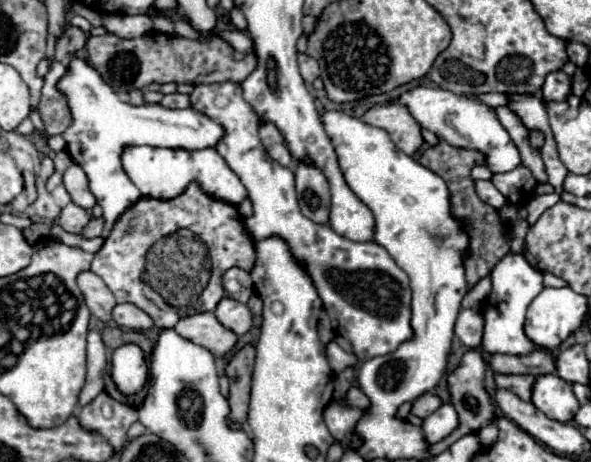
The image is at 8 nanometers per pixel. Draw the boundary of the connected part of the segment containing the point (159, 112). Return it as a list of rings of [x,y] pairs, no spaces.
[[[72,59],[66,75],[60,79],[58,89],[68,97],[72,109],[72,125],[64,131],[70,157],[86,171],[90,179],[90,191],[104,209],[104,231],[106,237],[124,209],[132,207],[142,193],[128,179],[122,169],[120,155],[126,145],[158,145],[168,149],[206,149],[214,147],[222,137],[222,127],[206,115],[194,109],[166,109],[156,105],[134,107],[124,103],[112,87],[90,67],[84,59]]]

